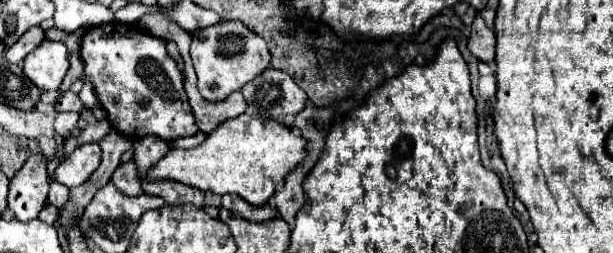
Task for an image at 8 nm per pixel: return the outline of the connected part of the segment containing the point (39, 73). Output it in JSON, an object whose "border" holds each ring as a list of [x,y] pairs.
{"border":[[[43,41],[23,61],[23,71],[39,89],[59,89],[69,69],[69,51],[63,43]]]}

